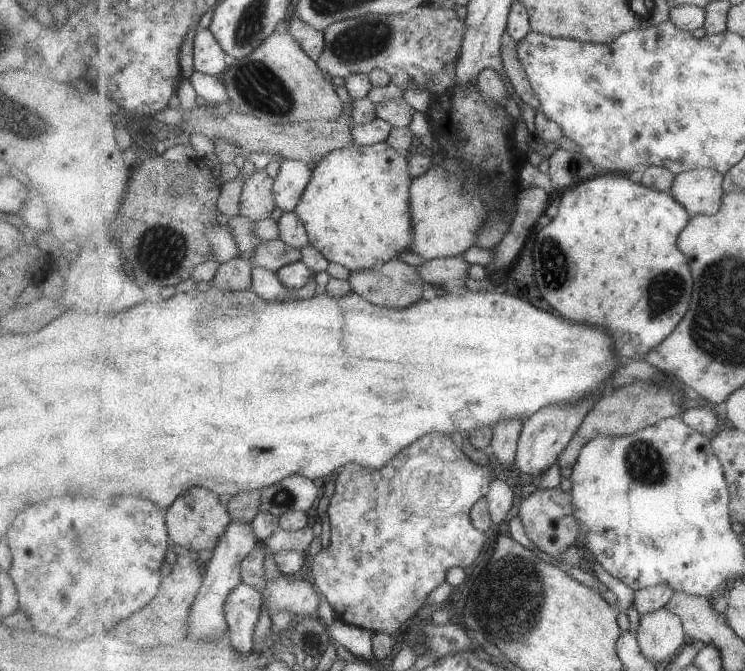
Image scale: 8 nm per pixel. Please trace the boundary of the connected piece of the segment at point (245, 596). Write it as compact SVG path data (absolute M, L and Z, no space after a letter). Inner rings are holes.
M241 583L229 593L225 614L230 628L229 642L241 654L253 652L253 628L264 606L262 591L258 587Z

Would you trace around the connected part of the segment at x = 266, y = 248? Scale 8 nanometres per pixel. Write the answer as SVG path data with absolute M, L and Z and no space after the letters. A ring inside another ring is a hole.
M279 238L273 241L261 241L253 252L252 264L277 272L283 266L301 261L302 258L301 249L293 248Z

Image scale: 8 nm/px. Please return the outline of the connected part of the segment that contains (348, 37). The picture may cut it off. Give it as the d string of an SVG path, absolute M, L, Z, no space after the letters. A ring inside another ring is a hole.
M424 3L411 8L409 12L399 14L367 14L366 17L335 22L325 30L326 46L318 65L331 77L340 76L345 80L352 74L368 73L379 68L403 90L427 90L427 83L435 74L441 72L445 66L455 68L455 64L458 64L466 34L466 20L459 19L455 8L430 8Z

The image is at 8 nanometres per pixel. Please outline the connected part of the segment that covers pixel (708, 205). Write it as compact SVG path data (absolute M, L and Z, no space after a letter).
M711 168L688 170L676 175L670 193L691 214L714 215L724 205L724 178Z

